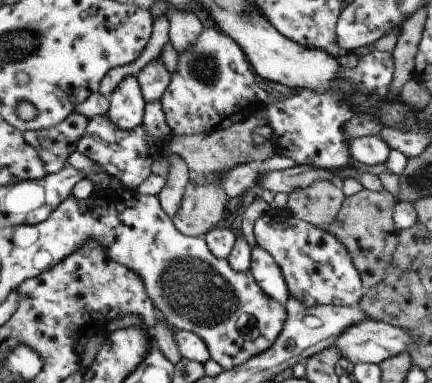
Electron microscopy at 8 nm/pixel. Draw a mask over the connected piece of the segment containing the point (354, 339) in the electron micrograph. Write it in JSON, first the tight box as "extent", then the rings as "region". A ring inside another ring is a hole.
{"extent":[336,318,412,367],"region":[[[370,318],[348,326],[336,340],[343,363],[349,367],[357,363],[382,363],[407,352],[412,344],[408,330]]]}

